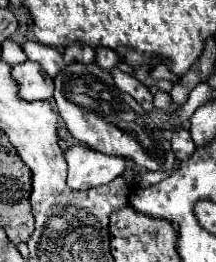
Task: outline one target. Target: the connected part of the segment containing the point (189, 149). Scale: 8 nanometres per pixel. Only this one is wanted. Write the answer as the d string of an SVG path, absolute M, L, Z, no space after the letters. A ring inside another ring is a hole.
M178 128L174 130L174 136L172 136L172 150L174 150L174 156L178 160L188 160L194 152L196 144L192 142L190 138L190 132L184 130L184 128Z

